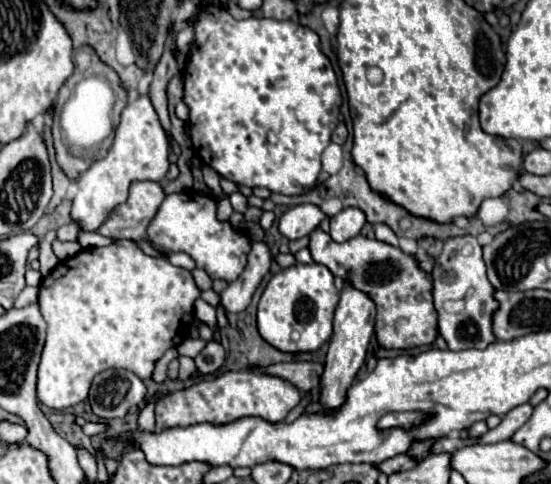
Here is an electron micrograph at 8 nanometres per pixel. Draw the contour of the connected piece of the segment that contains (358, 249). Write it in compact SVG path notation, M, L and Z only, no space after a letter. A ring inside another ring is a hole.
M320 228L310 234L310 246L308 248L310 248L314 262L328 266L330 272L336 278L340 278L342 282L352 280L352 288L360 288L360 292L368 292L368 296L372 296L376 310L378 310L374 332L376 332L376 340L382 348L386 348L386 350L410 350L410 348L428 346L428 344L436 342L436 338L438 338L438 316L436 316L436 310L432 304L432 278L426 270L420 268L414 254L406 254L392 244L362 236L362 234L350 238L344 244L338 244Z

